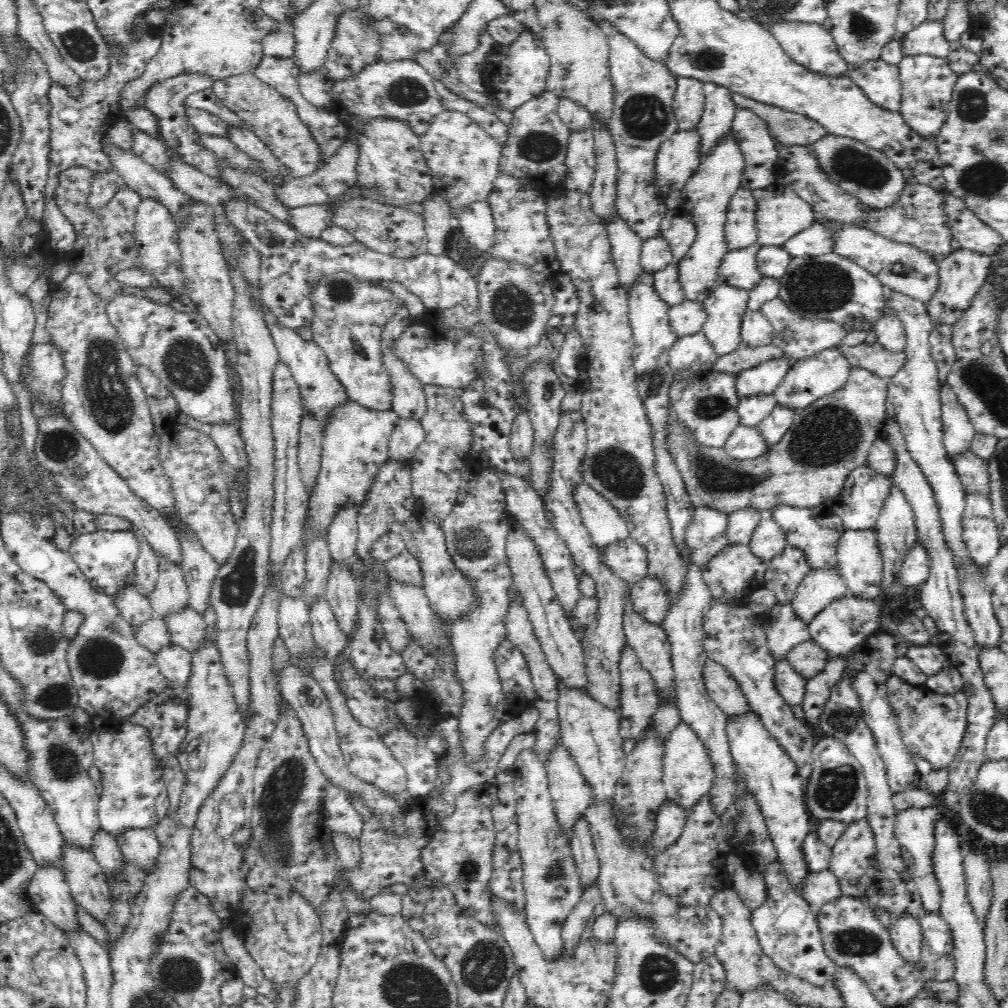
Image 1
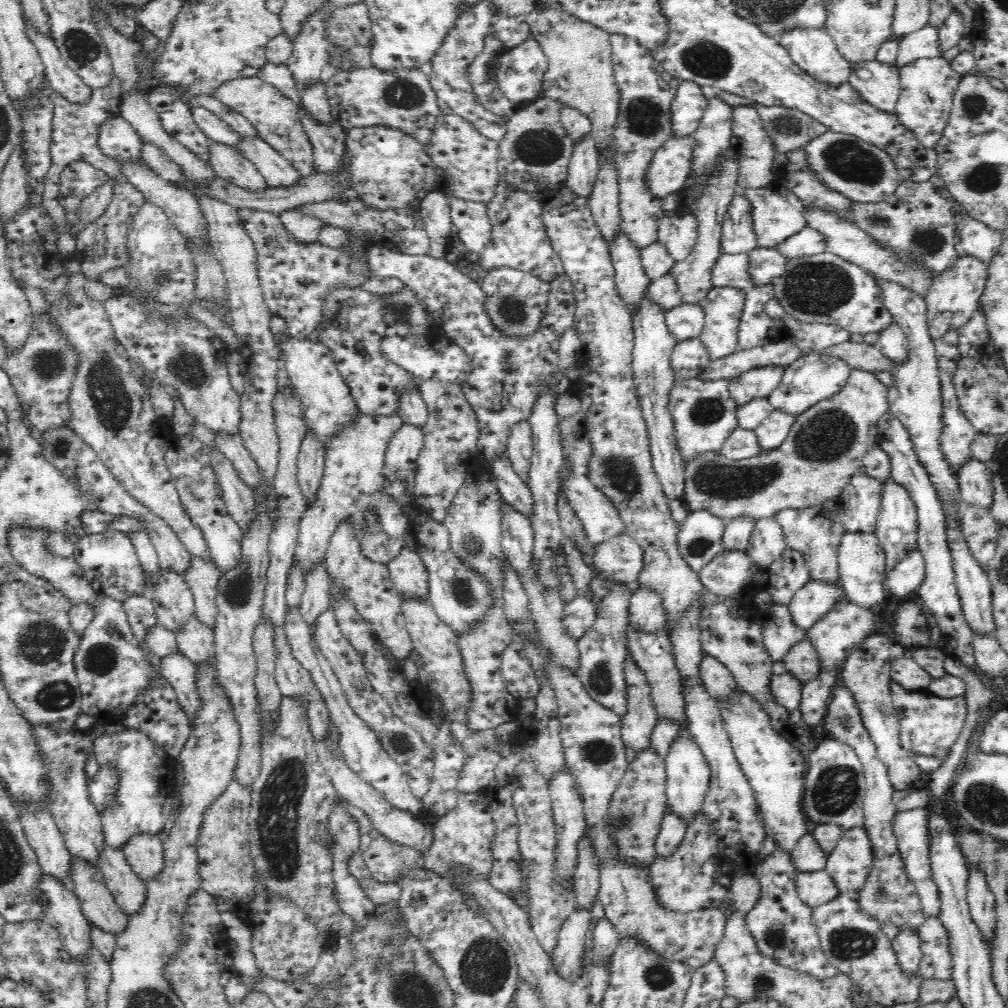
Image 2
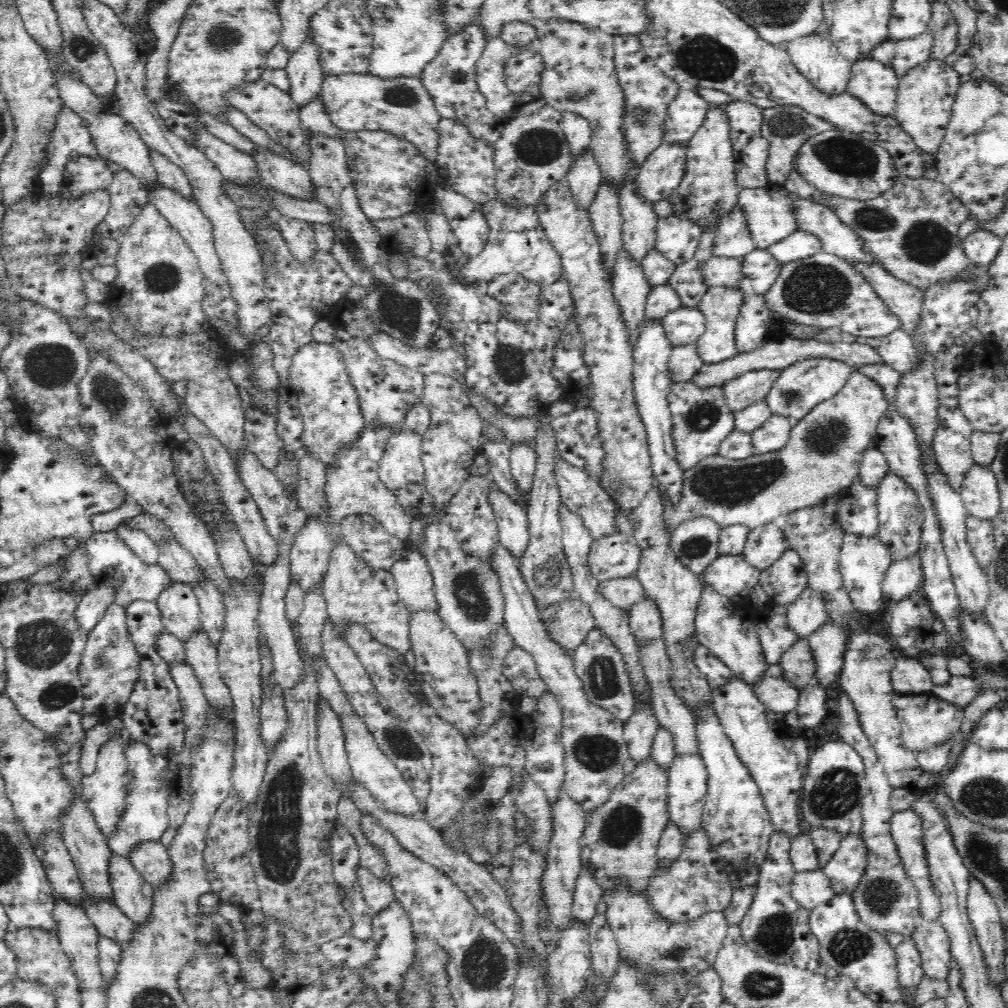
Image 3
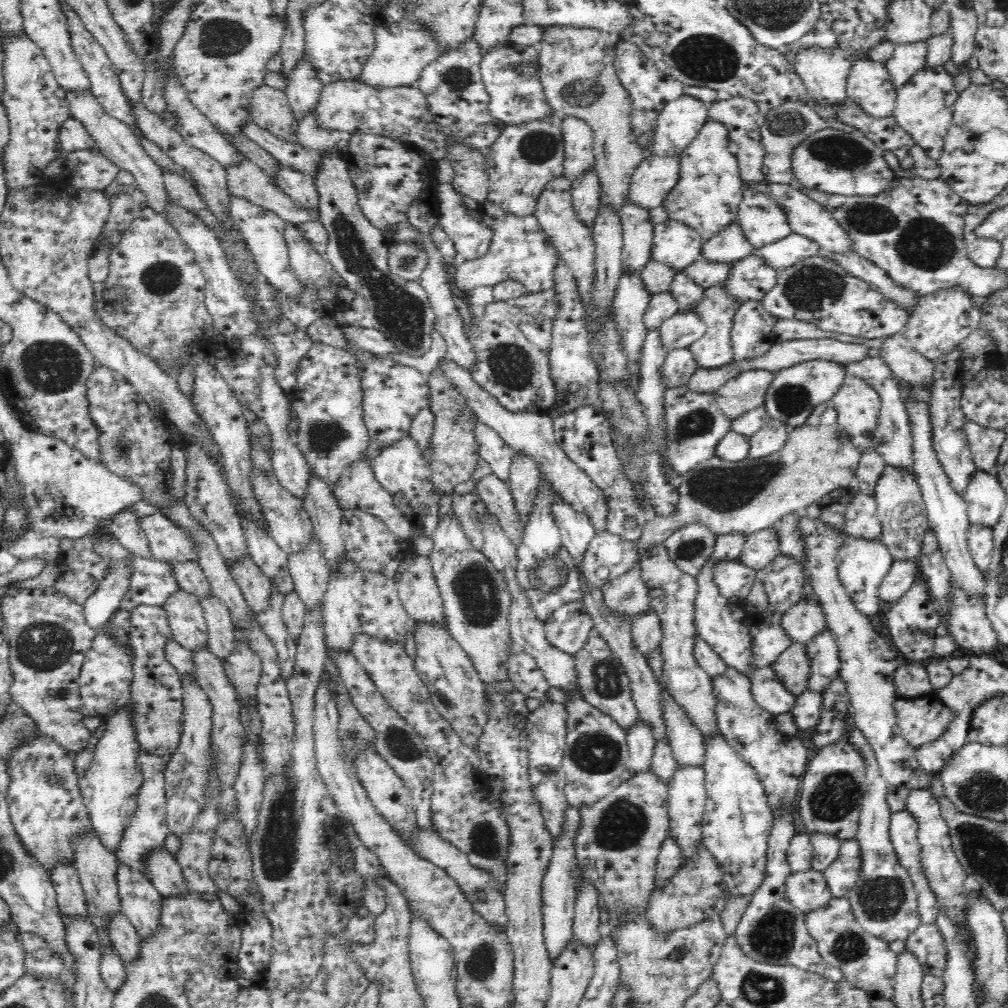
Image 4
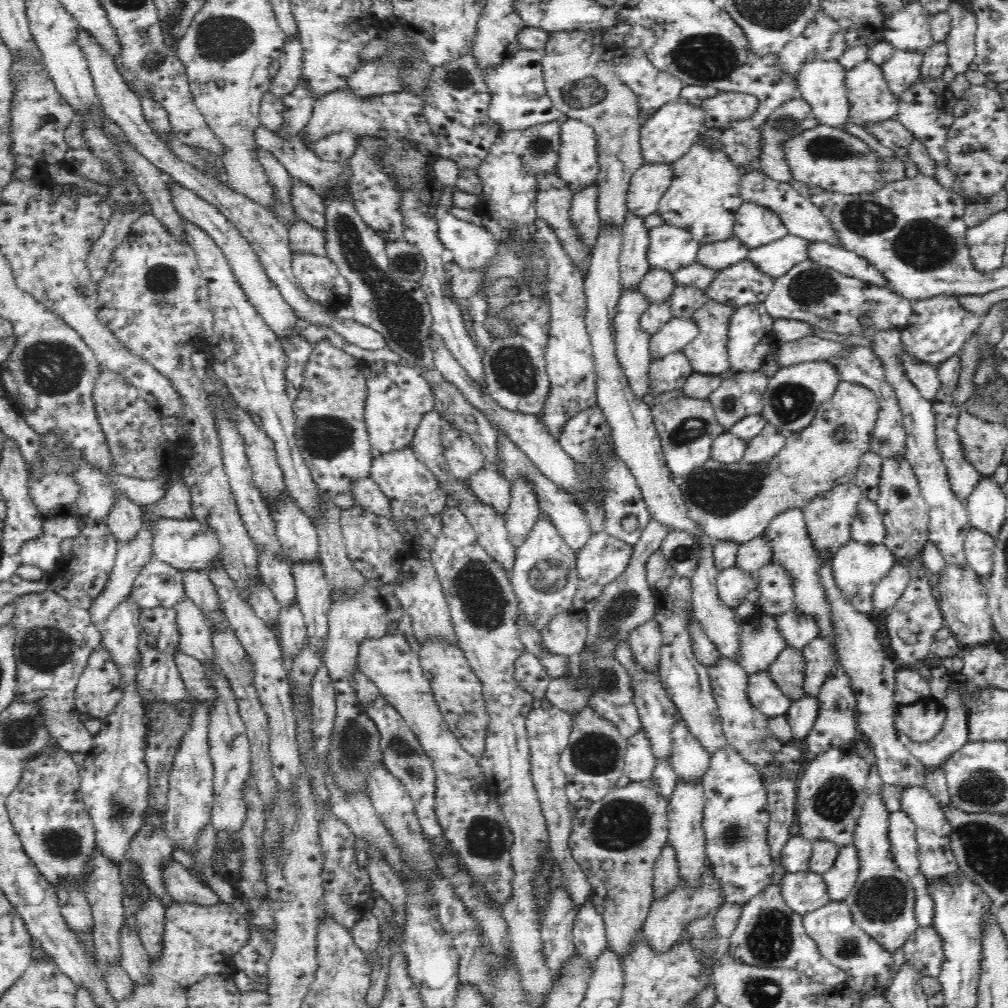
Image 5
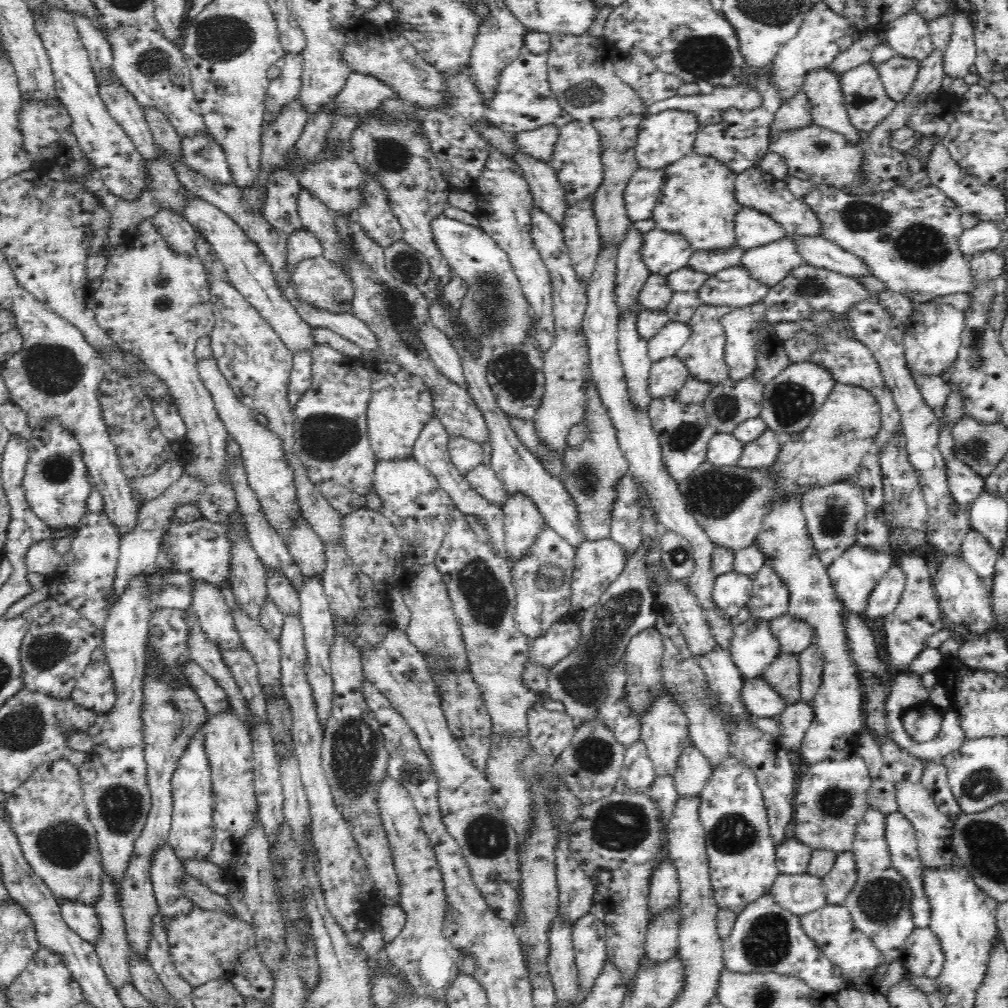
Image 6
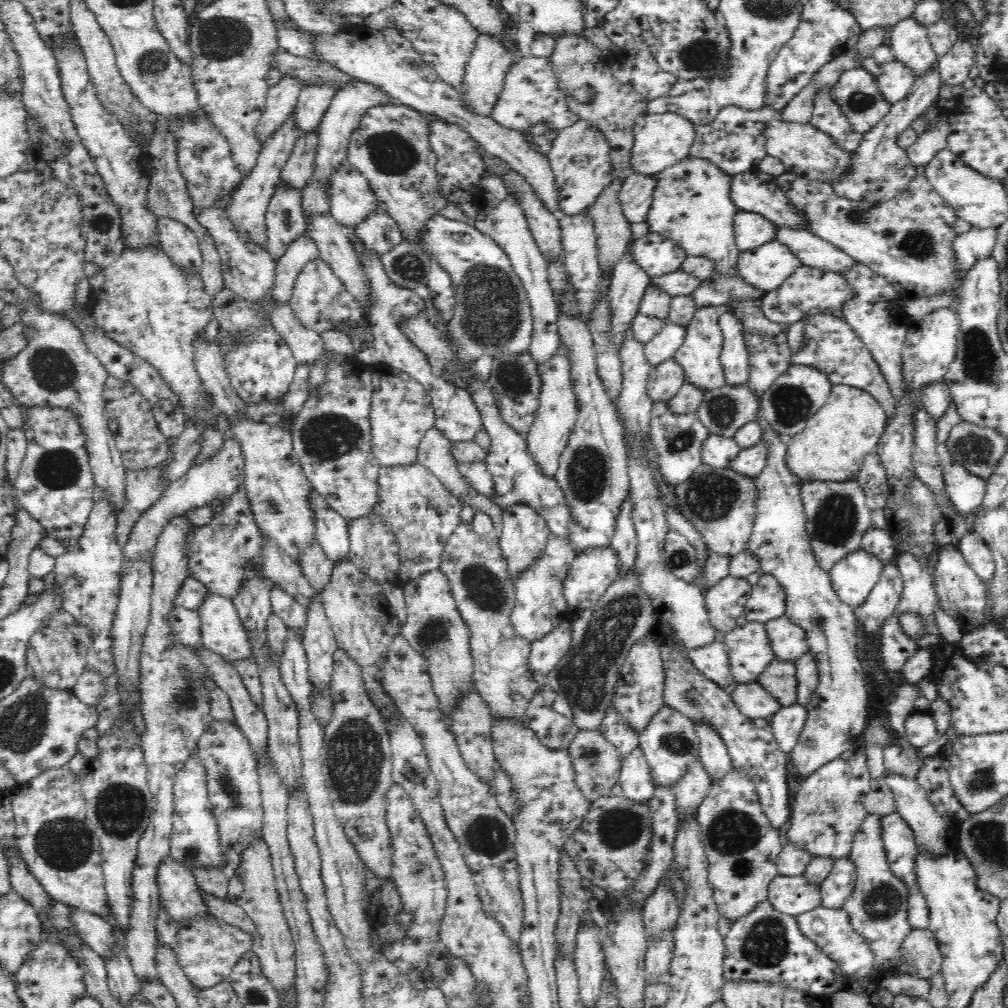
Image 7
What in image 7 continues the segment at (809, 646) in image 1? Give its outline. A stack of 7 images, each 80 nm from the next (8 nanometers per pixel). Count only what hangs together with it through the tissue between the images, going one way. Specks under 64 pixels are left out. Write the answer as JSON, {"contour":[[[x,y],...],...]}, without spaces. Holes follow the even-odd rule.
{"contour":[[[775,658],[757,680],[783,707],[797,703],[795,662]]]}

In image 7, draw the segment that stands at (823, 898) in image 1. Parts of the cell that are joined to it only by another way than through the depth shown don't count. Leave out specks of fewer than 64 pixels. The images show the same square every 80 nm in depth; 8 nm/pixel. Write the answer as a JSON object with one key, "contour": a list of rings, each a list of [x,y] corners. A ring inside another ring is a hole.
{"contour":[[[779,875],[770,884],[767,900],[776,911],[800,916],[822,906],[821,885],[808,881],[803,875]]]}

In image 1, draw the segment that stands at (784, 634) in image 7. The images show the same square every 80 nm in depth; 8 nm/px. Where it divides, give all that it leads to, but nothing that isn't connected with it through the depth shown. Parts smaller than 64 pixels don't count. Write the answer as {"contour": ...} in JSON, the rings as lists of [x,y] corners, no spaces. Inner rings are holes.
{"contour":[[[838,564],[830,568],[810,568],[796,589],[791,603],[800,620],[809,623],[824,606],[842,598],[848,590]]]}

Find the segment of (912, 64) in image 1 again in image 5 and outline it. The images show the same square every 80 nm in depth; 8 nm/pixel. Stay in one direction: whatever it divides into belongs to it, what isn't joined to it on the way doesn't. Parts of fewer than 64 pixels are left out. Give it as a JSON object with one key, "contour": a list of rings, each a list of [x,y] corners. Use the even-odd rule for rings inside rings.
{"contour":[[[918,76],[914,80],[914,84],[910,84],[900,96],[898,96],[898,110],[896,119],[904,128],[910,130],[914,138],[922,142],[926,146],[926,150],[937,164],[937,171],[935,179],[944,186],[955,190],[956,175],[948,169],[946,165],[946,149],[945,139],[949,128],[952,126],[954,118],[953,106],[956,104],[958,98],[952,93],[950,89],[950,82],[944,81],[942,76],[932,78],[931,76]]]}

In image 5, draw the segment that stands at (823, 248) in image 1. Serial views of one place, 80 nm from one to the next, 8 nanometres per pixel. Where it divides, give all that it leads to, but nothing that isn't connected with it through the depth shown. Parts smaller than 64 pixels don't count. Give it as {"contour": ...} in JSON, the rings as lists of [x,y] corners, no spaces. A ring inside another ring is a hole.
{"contour":[[[786,234],[780,240],[750,249],[747,258],[762,272],[776,279],[784,276],[796,264],[808,260],[810,245],[809,240]]]}

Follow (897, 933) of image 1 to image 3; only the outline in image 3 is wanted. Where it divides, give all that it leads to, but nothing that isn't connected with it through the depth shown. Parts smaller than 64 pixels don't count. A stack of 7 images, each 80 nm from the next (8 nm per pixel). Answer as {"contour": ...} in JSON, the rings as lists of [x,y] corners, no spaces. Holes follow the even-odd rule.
{"contour":[[[912,936],[904,940],[894,949],[897,957],[899,981],[903,990],[917,990],[923,977],[922,956],[914,945]]]}

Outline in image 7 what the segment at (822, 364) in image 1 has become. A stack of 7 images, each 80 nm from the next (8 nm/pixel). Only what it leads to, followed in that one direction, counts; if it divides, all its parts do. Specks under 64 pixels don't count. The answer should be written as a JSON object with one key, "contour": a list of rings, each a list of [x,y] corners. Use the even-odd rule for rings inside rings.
{"contour":[[[792,363],[786,372],[782,372],[778,376],[772,386],[766,388],[760,399],[761,412],[759,416],[762,416],[778,434],[795,436],[803,432],[811,416],[814,416],[820,408],[826,405],[832,387],[833,384],[828,375],[818,367]]]}

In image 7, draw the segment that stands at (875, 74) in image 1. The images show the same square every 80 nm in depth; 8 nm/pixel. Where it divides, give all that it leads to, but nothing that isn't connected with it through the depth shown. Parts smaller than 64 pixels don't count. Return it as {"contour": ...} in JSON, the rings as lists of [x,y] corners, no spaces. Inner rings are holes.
{"contour":[[[864,67],[845,70],[833,85],[832,96],[856,132],[872,130],[891,109],[875,76]]]}

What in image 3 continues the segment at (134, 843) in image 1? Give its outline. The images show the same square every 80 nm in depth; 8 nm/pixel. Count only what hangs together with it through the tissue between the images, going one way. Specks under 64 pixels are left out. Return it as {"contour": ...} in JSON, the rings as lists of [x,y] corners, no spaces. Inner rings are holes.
{"contour":[[[160,840],[136,844],[127,858],[140,876],[154,887],[164,885],[172,875],[168,849]]]}

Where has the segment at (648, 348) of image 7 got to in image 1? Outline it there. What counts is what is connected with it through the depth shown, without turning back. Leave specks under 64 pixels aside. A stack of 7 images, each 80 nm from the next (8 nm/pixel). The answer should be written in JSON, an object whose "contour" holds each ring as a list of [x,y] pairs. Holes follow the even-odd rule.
{"contour":[[[684,299],[680,304],[669,308],[669,323],[672,330],[680,336],[696,334],[703,329],[707,312],[703,302]]]}

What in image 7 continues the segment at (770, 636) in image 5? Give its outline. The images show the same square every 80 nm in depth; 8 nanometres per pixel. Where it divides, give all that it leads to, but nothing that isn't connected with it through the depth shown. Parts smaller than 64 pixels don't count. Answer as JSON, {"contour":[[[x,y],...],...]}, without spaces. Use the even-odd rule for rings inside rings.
{"contour":[[[748,621],[724,634],[736,683],[756,681],[775,659],[765,623]]]}

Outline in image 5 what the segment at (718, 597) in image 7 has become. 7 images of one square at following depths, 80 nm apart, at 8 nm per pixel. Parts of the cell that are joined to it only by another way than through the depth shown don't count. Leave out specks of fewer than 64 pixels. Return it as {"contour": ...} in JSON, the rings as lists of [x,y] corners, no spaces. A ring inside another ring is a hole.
{"contour":[[[736,564],[719,570],[716,582],[722,602],[734,608],[740,606],[746,600],[746,594],[756,586],[750,572]]]}

